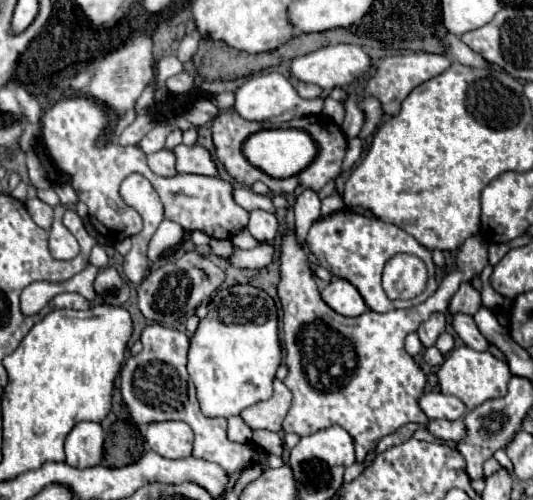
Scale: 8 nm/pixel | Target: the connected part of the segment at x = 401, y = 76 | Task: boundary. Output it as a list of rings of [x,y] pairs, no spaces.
[[[410,53],[410,55],[398,55],[398,57],[384,57],[376,69],[376,75],[368,81],[362,97],[374,95],[384,105],[386,115],[398,115],[402,101],[410,95],[410,91],[414,87],[444,73],[450,65],[452,65],[452,61],[446,55],[434,55],[434,53]]]

